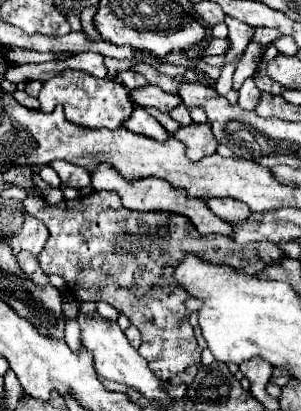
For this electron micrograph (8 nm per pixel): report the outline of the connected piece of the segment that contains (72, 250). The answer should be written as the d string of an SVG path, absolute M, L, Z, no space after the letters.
M92 191L88 197L82 199L70 199L70 201L62 199L58 205L50 205L44 197L30 193L24 199L24 207L28 215L40 219L50 231L46 249L38 255L42 271L46 275L60 275L66 281L66 287L76 301L80 303L104 301L116 307L122 315L126 315L130 323L138 327L144 339L138 353L148 361L154 375L162 381L168 381L176 373L182 373L184 369L200 363L200 347L194 339L194 331L180 329L180 323L188 323L190 311L186 309L186 305L182 305L182 297L180 297L182 285L174 279L176 265L186 255L194 253L208 263L226 265L236 271L256 275L264 269L264 265L272 265L284 257L284 253L274 243L248 243L242 247L238 243L232 243L232 239L226 235L200 235L192 225L192 221L178 213L130 211L126 207L118 207L116 195L108 191Z

